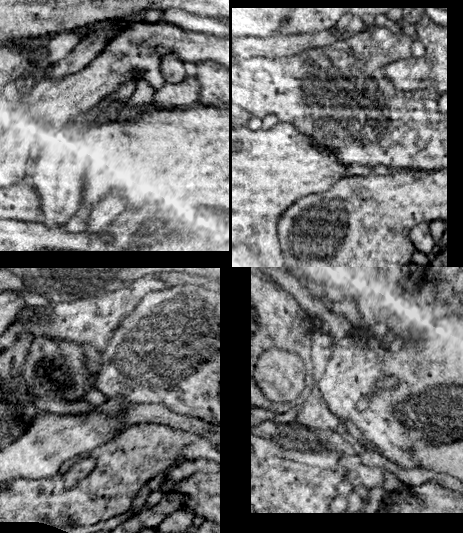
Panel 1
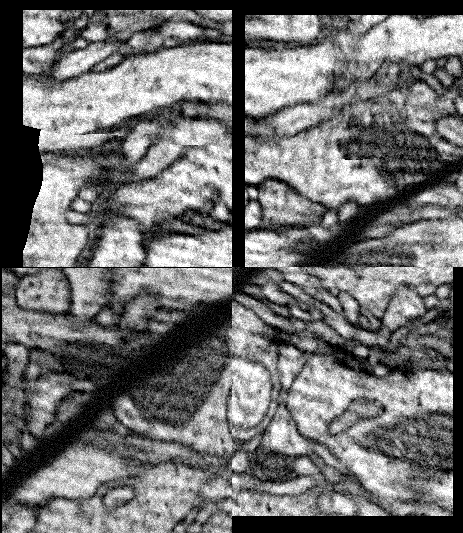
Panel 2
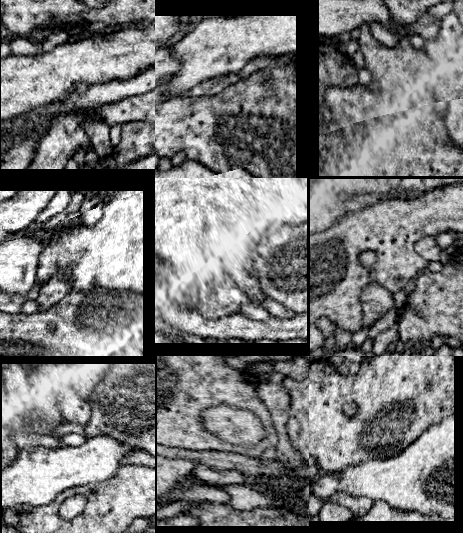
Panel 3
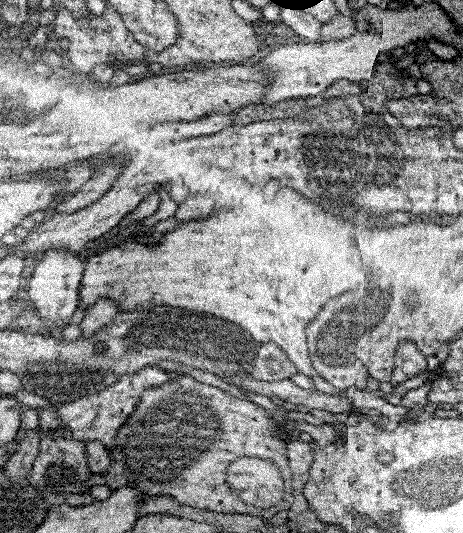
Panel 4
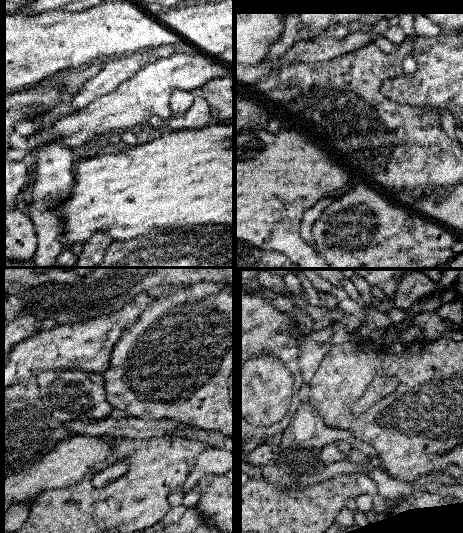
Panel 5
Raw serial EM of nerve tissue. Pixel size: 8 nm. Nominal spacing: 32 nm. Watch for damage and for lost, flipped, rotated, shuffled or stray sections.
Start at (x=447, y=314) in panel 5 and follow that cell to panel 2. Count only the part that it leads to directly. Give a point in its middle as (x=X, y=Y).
(x=432, y=341)

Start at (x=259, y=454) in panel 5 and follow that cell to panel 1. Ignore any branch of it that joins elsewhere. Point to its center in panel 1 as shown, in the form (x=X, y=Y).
(x=266, y=430)

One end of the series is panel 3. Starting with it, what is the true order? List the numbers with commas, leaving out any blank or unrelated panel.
3, 4, 1, 2, 5

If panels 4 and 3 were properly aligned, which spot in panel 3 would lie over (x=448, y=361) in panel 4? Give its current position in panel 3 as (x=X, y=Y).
(x=415, y=295)

